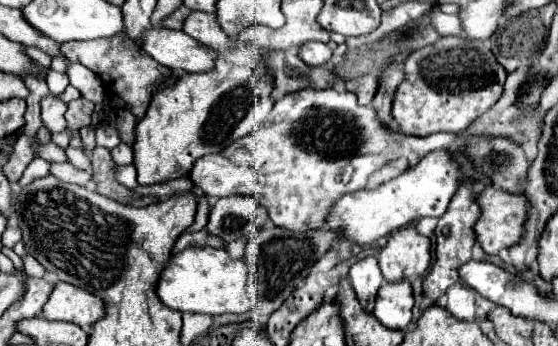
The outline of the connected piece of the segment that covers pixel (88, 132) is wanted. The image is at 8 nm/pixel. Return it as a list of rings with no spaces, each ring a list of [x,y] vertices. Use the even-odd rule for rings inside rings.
[[[92,126],[82,128],[82,130],[80,130],[80,138],[82,138],[84,146],[86,146],[86,154],[90,156],[90,154],[92,154],[92,148],[96,146],[96,142],[94,142],[94,128],[92,128]]]

